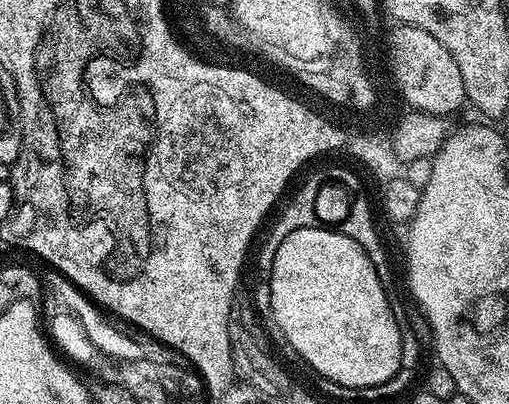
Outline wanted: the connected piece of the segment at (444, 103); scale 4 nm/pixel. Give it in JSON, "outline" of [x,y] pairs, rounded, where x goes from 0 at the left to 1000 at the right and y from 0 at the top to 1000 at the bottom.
{"outline":[[[780,59],[776,69],[762,92],[758,136],[762,126],[762,151],[770,158],[768,198],[802,265],[855,290],[880,290],[914,267],[908,186],[900,176],[900,156],[892,156],[892,136],[884,136],[884,126],[876,126],[845,77],[829,77],[811,62]]]}

